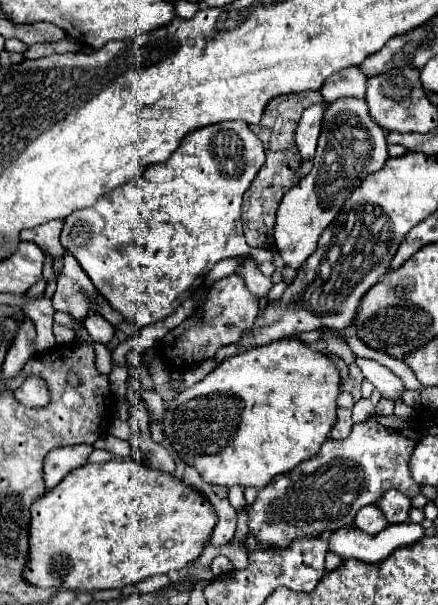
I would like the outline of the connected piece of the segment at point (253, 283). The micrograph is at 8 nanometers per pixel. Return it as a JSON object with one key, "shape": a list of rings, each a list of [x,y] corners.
{"shape":[[[248,255],[248,257],[244,257],[244,265],[238,269],[238,273],[242,273],[242,277],[244,277],[244,281],[246,281],[246,287],[250,289],[250,293],[254,295],[254,297],[266,297],[268,295],[268,291],[272,289],[272,279],[270,277],[266,277],[266,275],[262,275],[258,269],[256,269],[256,261]]]}

